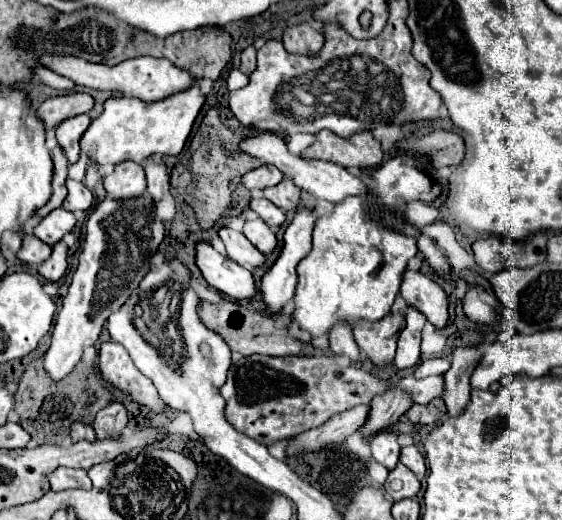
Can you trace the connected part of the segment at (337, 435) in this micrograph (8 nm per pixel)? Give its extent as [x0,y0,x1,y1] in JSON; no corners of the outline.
[286,404,368,456]

